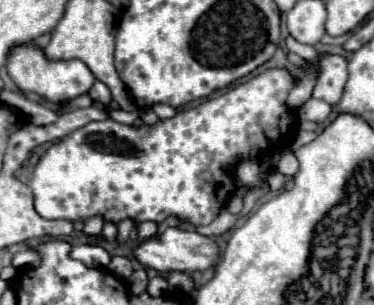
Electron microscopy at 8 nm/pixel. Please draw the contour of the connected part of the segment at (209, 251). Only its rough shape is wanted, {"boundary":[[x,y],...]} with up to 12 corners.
{"boundary":[[167,227],[133,249],[143,267],[203,271],[219,247],[197,231]]}

